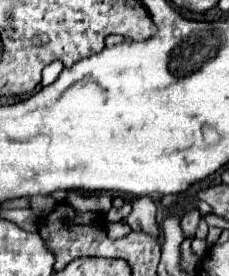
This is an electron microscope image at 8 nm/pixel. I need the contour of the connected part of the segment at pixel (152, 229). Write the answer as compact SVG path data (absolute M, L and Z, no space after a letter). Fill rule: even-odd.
M141 197L133 201L133 211L131 215L125 219L125 223L135 229L135 231L143 231L155 239L161 237L159 225L155 221L155 203L151 201L151 197Z

